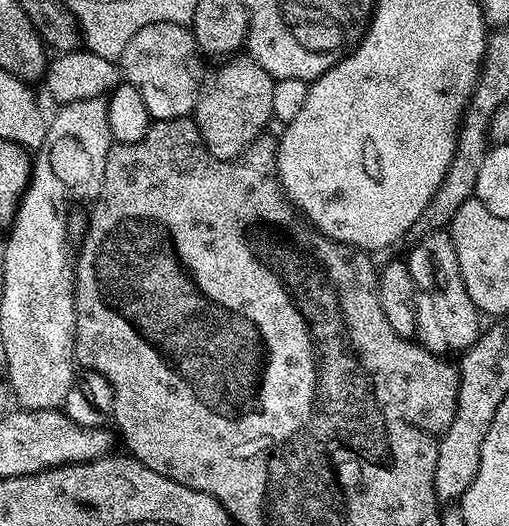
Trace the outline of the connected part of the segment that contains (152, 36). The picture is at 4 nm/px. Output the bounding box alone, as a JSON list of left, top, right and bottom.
[118,23,201,121]

